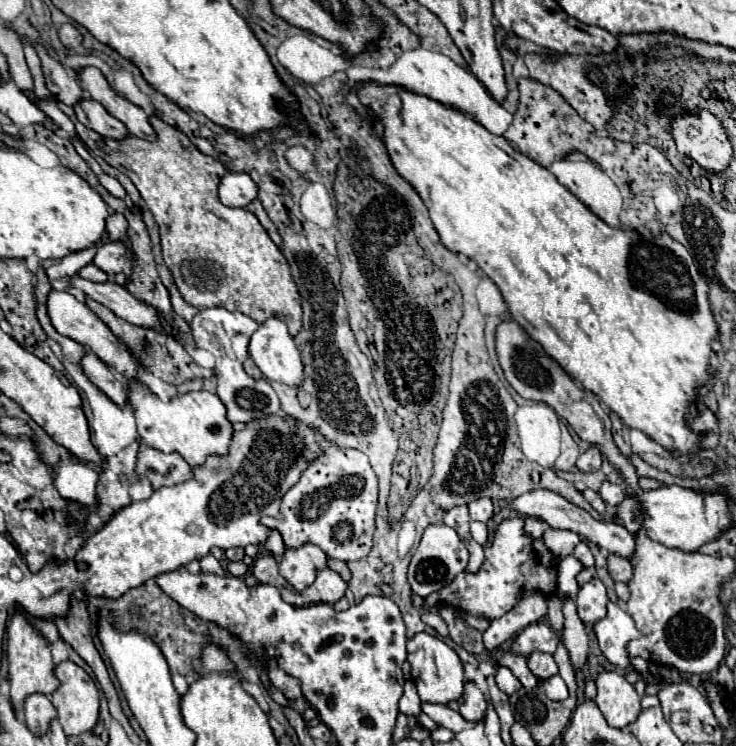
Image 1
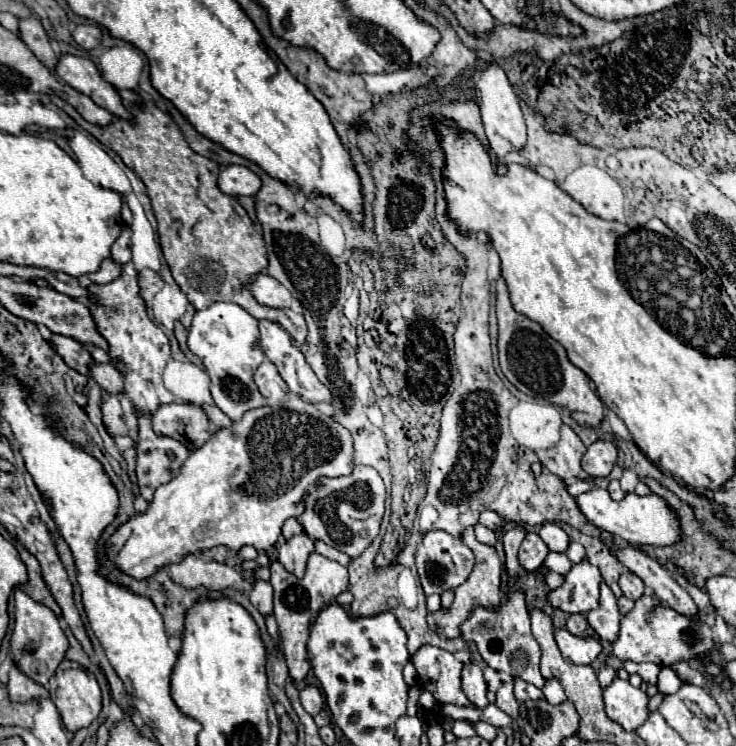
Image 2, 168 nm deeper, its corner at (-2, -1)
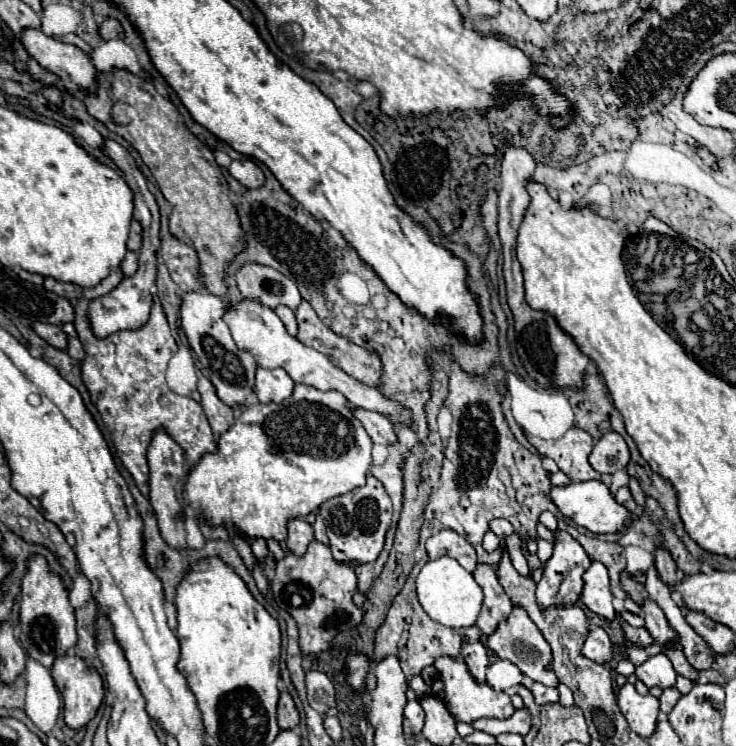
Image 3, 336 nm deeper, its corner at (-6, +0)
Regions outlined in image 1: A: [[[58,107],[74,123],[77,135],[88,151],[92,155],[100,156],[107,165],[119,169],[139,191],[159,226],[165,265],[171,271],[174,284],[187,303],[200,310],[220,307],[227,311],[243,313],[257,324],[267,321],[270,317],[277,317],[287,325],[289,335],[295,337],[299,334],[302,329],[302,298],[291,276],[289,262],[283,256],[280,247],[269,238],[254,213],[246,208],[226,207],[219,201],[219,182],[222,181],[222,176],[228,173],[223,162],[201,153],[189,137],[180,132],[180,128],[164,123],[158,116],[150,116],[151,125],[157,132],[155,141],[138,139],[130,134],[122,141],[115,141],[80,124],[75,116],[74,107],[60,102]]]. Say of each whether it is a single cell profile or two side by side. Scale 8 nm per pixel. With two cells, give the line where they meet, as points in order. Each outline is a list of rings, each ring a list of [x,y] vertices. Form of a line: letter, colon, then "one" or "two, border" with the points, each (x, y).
A: one

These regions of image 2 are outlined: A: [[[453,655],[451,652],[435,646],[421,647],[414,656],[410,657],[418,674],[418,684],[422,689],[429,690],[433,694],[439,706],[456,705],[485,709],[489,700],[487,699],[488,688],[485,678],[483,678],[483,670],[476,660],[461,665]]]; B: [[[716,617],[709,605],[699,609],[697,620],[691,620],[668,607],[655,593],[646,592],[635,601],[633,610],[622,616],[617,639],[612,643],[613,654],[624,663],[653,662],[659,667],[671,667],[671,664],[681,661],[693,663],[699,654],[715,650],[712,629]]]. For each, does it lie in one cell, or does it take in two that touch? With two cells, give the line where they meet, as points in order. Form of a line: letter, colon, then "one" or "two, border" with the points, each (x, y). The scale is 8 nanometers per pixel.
A: two, border (461, 665), (459, 674), (462, 692), (474, 706)
B: one

